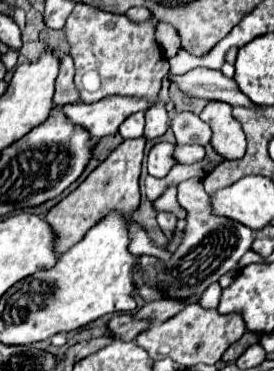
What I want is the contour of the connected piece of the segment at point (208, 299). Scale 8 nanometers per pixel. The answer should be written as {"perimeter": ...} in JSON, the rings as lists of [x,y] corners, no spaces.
{"perimeter":[[[212,283],[212,285],[204,291],[204,295],[198,299],[200,307],[204,307],[204,309],[214,309],[214,307],[218,305],[218,301],[220,301],[220,293],[222,293],[222,287],[220,287],[218,283]]]}

